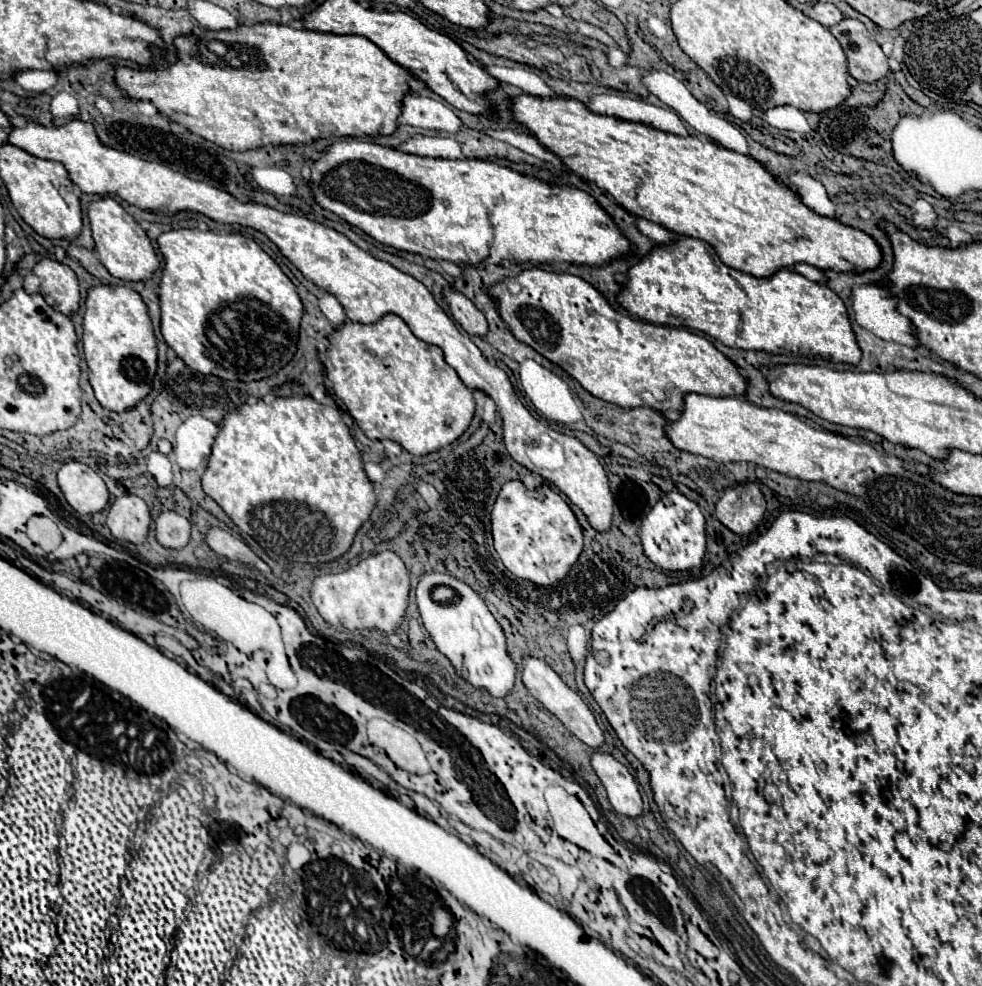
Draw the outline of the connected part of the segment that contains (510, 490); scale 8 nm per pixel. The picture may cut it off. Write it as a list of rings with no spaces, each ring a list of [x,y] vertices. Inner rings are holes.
[[[520,480],[506,482],[502,490],[498,492],[491,512],[491,524],[494,525],[495,546],[497,546],[497,551],[502,551],[504,566],[518,578],[530,580],[534,584],[548,586],[556,580],[562,580],[582,552],[584,536],[582,536],[578,518],[574,516],[568,502],[558,492],[552,492],[548,486],[528,490]]]

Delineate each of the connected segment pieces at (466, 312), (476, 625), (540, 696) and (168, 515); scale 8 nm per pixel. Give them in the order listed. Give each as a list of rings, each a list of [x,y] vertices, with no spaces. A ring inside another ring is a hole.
[[[452,286],[444,288],[444,302],[448,304],[452,318],[472,336],[484,336],[488,330],[486,318],[484,314],[480,314],[480,310],[468,300],[464,298],[464,294],[460,294],[458,290],[454,290]]]
[[[426,572],[422,574],[416,586],[416,604],[422,616],[422,622],[430,636],[434,638],[438,650],[454,664],[456,672],[472,682],[478,688],[488,690],[492,696],[504,696],[514,686],[516,666],[506,652],[506,640],[500,624],[486,608],[484,600],[462,580],[440,574],[440,572]],[[438,586],[452,588],[454,596],[450,600],[436,600],[432,594]]]
[[[524,656],[524,670],[522,670],[522,682],[524,686],[528,688],[528,692],[548,710],[552,712],[574,736],[578,736],[582,742],[586,742],[588,746],[592,748],[600,748],[602,742],[604,742],[604,736],[602,736],[602,730],[596,726],[596,720],[590,712],[590,708],[582,702],[582,698],[570,690],[562,678],[548,666],[546,660],[542,658],[534,658],[534,656]]]
[[[162,512],[156,520],[156,538],[164,548],[182,548],[190,540],[190,522],[176,512]]]

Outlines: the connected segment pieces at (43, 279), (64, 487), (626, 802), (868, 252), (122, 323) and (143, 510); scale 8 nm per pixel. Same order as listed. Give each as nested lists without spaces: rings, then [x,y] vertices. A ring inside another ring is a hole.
[[[44,258],[34,266],[32,272],[40,278],[42,298],[54,310],[58,310],[66,316],[72,316],[78,310],[80,290],[78,290],[76,274],[70,266],[58,262],[58,260],[52,260],[52,258]]]
[[[68,460],[58,470],[58,486],[66,502],[80,514],[94,514],[108,506],[104,480],[86,464]]]
[[[596,750],[592,754],[592,768],[604,784],[608,800],[616,812],[628,818],[642,814],[642,798],[638,786],[624,764],[620,764],[612,754]]]
[[[518,96],[512,102],[512,114],[516,122],[526,126],[550,152],[554,152],[572,172],[586,180],[596,182],[608,190],[622,208],[638,218],[656,222],[680,236],[700,238],[708,242],[726,266],[752,274],[756,278],[770,278],[778,270],[790,270],[794,264],[804,262],[820,270],[854,272],[862,274],[882,264],[882,250],[876,240],[852,226],[846,226],[834,218],[816,214],[796,198],[794,190],[788,190],[766,166],[752,156],[736,154],[718,146],[712,140],[700,140],[696,136],[676,136],[660,132],[646,124],[622,122],[610,116],[590,112],[582,102],[572,98],[538,98]]]
[[[94,286],[86,296],[84,312],[84,358],[96,400],[114,412],[122,412],[140,402],[152,388],[156,374],[156,338],[146,304],[128,286]]]
[[[124,494],[118,496],[110,508],[108,508],[108,518],[106,524],[114,538],[126,540],[132,544],[144,542],[150,526],[150,512],[148,506],[142,498],[134,494]]]

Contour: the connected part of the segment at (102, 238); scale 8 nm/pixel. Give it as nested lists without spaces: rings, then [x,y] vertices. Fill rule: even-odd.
[[[110,196],[94,200],[88,208],[92,238],[94,238],[94,250],[100,256],[100,262],[106,266],[106,270],[120,278],[120,280],[148,280],[154,270],[160,266],[158,256],[154,254],[154,248],[146,236],[146,232],[134,222],[134,218]]]

